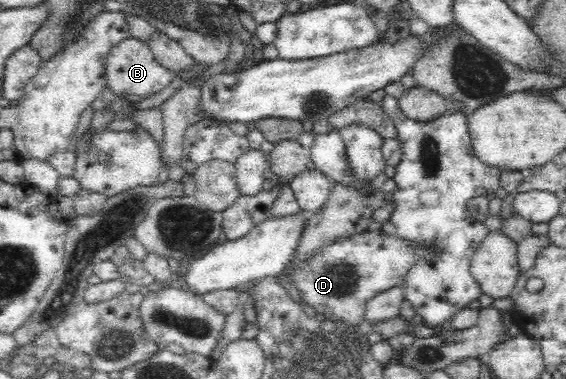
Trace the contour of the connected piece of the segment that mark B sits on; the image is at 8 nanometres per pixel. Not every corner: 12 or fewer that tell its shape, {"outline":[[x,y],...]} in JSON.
{"outline":[[130,36],[109,49],[107,87],[147,98],[176,72]]}

